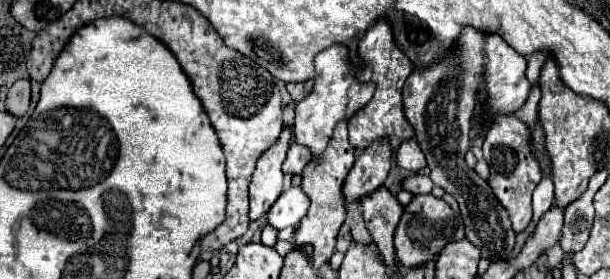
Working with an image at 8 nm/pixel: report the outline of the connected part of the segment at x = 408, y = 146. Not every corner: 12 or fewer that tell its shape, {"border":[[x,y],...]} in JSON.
{"border":[[416,138],[398,146],[396,164],[418,172],[424,154]]}

